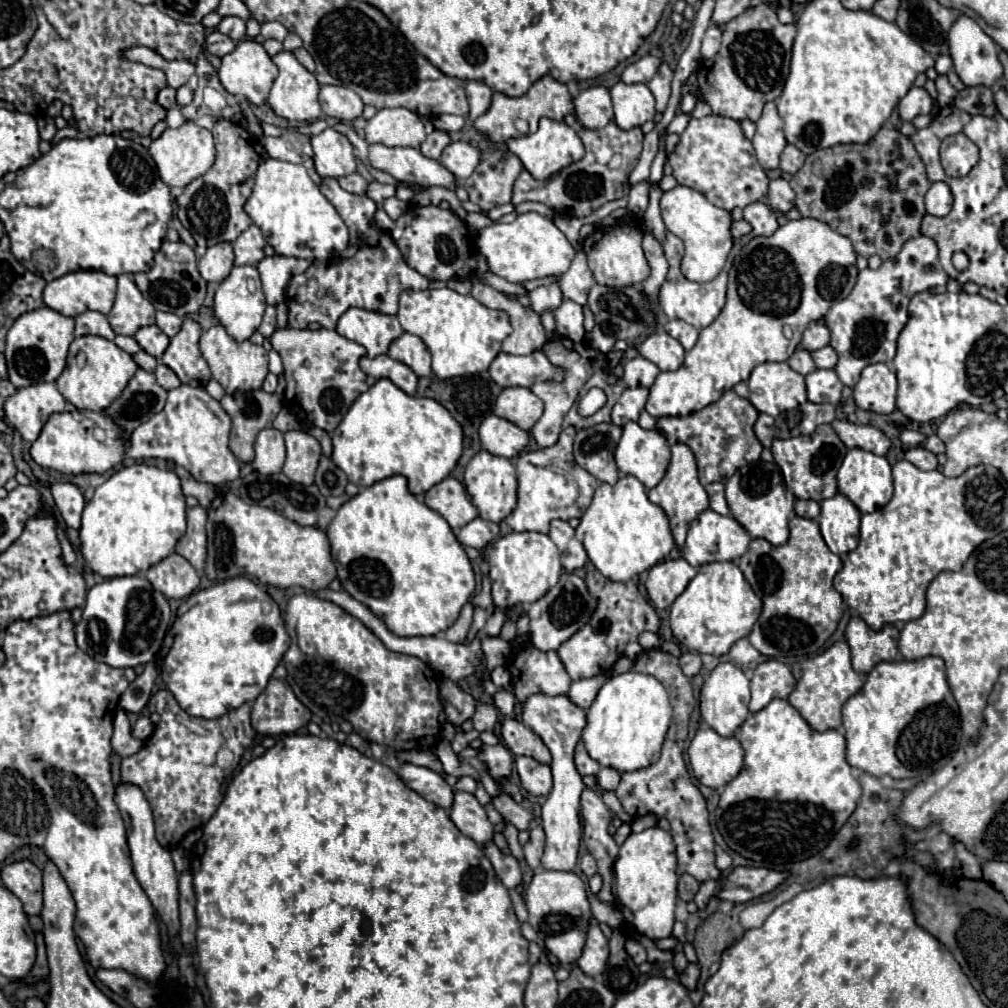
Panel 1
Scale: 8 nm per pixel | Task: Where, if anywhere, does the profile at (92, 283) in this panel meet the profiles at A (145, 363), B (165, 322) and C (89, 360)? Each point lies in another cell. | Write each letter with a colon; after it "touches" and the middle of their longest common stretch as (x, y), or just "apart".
A: apart
B: apart
C: apart

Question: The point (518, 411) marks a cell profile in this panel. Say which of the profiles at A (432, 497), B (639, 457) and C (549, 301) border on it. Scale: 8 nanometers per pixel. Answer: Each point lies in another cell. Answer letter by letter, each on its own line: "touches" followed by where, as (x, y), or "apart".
A: apart
B: apart
C: apart

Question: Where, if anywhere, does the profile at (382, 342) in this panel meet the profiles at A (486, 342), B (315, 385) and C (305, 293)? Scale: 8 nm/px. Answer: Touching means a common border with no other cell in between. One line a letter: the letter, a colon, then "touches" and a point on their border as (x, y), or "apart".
A: touches (400, 323)
B: touches (352, 340)
C: touches (366, 310)

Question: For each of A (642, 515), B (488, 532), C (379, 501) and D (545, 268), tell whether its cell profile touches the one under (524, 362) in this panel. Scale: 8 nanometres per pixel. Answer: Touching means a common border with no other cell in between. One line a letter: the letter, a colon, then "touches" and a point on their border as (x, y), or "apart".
A: apart
B: apart
C: apart
D: apart

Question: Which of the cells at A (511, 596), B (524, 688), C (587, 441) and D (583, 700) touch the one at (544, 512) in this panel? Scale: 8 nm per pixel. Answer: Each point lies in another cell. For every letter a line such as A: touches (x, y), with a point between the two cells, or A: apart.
A: touches (528, 530)
B: apart
C: touches (572, 444)
D: apart

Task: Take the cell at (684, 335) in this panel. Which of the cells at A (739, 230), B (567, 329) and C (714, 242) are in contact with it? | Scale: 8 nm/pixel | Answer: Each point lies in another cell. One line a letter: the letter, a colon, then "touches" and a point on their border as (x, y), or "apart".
A: apart
B: apart
C: apart

